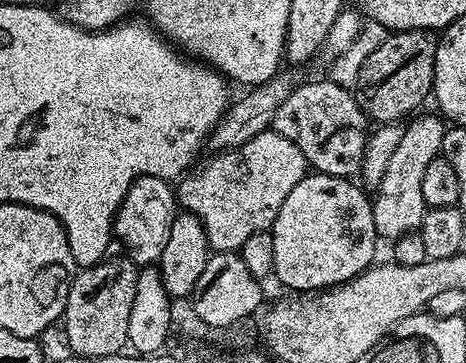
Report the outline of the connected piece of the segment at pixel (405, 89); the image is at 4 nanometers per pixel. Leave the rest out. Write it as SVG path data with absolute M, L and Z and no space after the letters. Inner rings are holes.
M399 30L390 33L357 70L355 93L365 117L377 124L408 119L433 93L437 38L428 30ZM409 114L409 115L408 115ZM406 117L406 118L405 118ZM405 118L405 119L401 119Z

